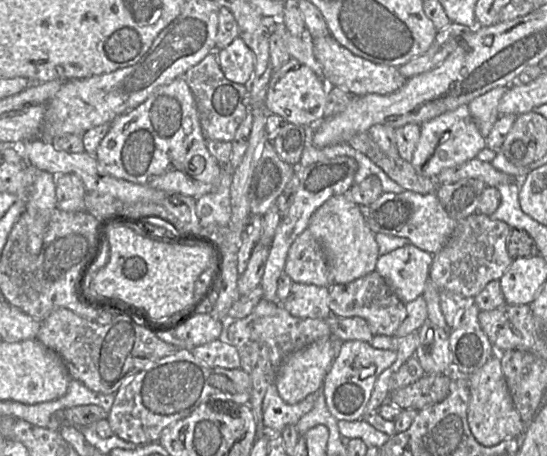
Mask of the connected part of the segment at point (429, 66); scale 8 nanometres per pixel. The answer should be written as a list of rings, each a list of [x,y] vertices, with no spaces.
[[[451,22],[437,32],[432,45],[425,53],[401,65],[399,72],[408,79],[438,67],[472,31],[465,25]]]

